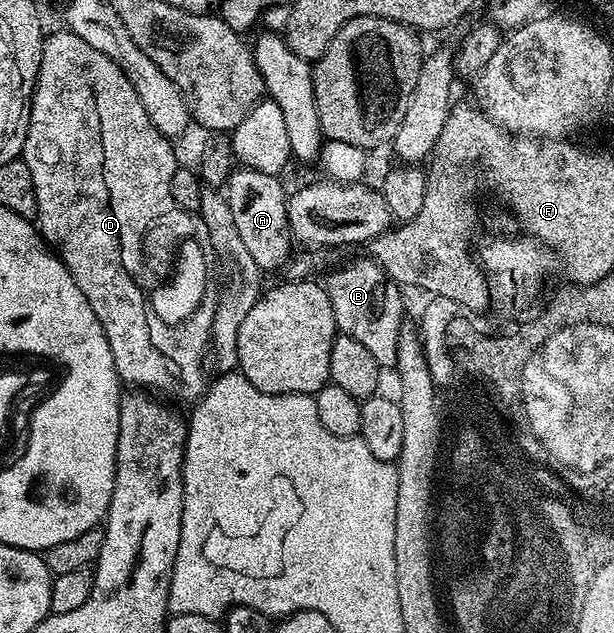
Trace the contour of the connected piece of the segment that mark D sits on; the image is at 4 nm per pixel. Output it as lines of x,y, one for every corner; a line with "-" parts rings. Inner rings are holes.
62,29
59,35
47,34
42,41
40,69
32,84
34,96
28,99
28,114
24,119
26,136
24,137
21,159
28,165
28,173
32,173
32,185
36,189
36,205
38,217
36,226
39,235
46,240
47,247
61,259
68,273
76,281
80,293
84,293
84,301
92,305
92,313
96,313
96,321
100,321
100,329
104,329
104,337
108,337
108,349
112,349
112,361
118,370
118,378
123,384
131,383
134,389
164,391
170,396
184,399
188,403
201,398
208,385
208,377
202,369
206,367
209,354
212,319
220,294
216,285
214,271
218,255
212,249
211,237
207,226
197,212
185,211
172,201
172,176
162,175
162,167
146,167
146,155
150,155
150,139
142,135
146,127
142,127
142,110
132,83
125,73
112,59
104,56
97,49
80,37
73,35
68,29

